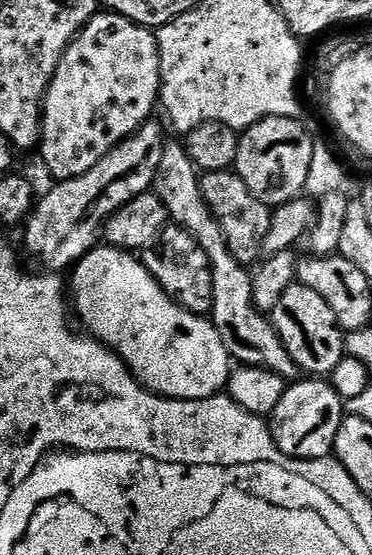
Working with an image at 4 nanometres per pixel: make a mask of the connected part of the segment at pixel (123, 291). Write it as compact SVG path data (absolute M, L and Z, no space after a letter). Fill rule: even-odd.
M99 245L78 260L72 274L72 303L73 306L74 303L78 306L78 311L86 322L85 330L107 347L117 351L146 390L167 399L209 399L229 384L232 356L218 328L209 318L185 311L178 303L168 298L163 293L161 285L146 272L146 266L142 264L141 258L135 257L129 250Z

